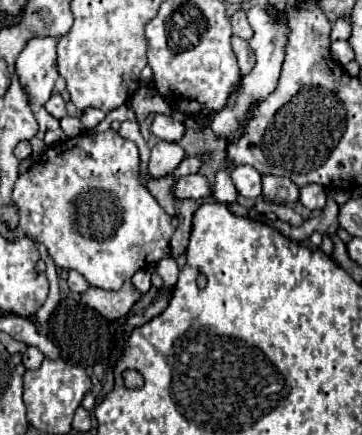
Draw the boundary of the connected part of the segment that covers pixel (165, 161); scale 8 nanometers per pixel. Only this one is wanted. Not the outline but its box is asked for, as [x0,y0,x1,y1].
[149,140,185,178]

